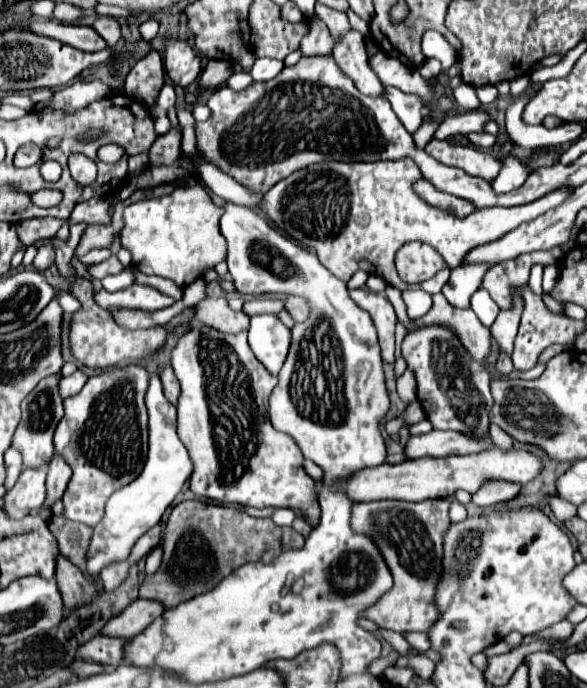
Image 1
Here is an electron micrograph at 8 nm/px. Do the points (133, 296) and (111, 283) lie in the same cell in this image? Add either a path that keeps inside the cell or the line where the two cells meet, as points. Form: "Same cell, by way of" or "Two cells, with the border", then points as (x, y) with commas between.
Two cells, with the border (103, 290), (109, 292), (116, 292), (134, 285)

